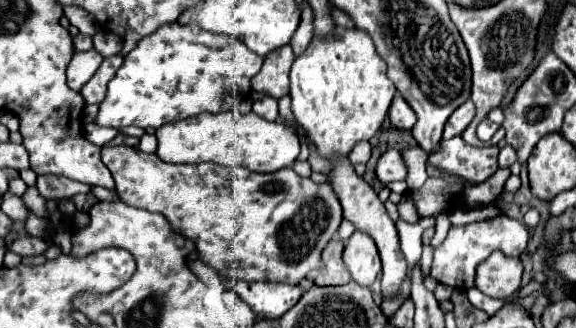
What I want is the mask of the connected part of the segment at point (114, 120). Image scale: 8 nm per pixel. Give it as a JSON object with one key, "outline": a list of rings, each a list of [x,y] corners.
{"outline":[[[198,23],[166,25],[144,37],[140,45],[124,57],[122,67],[108,83],[108,93],[100,103],[96,123],[114,129],[126,125],[158,129],[204,111],[226,111],[226,102],[232,102],[232,95],[250,93],[250,79],[260,71],[262,61],[264,59],[252,53],[242,41],[208,33],[200,29]]]}

